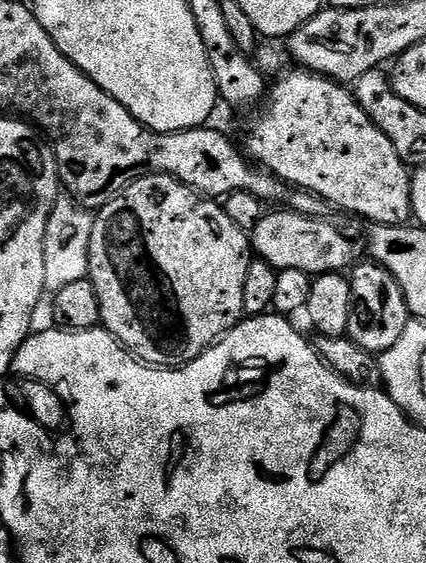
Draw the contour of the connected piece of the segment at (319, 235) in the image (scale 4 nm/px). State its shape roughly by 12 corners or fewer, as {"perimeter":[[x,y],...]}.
{"perimeter":[[267,211],[249,233],[257,259],[312,278],[359,259],[332,221]]}

